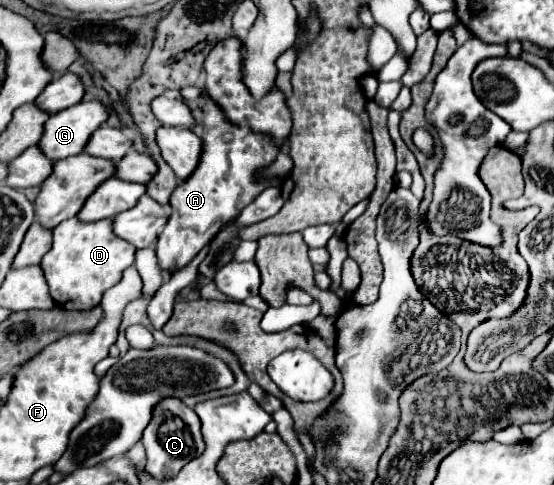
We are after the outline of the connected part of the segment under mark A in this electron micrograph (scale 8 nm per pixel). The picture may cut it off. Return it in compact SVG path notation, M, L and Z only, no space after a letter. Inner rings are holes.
M204 98L202 106L202 140L204 150L194 174L188 176L182 184L174 188L170 194L172 216L166 222L158 238L158 264L162 270L178 270L186 266L204 244L208 244L214 234L220 230L224 222L238 216L244 206L254 202L254 198L270 184L256 184L254 170L268 166L276 160L278 150L272 146L272 138L268 134L252 134L252 130L244 130L242 126L232 126L224 114L220 114L220 106L212 102L212 98Z

